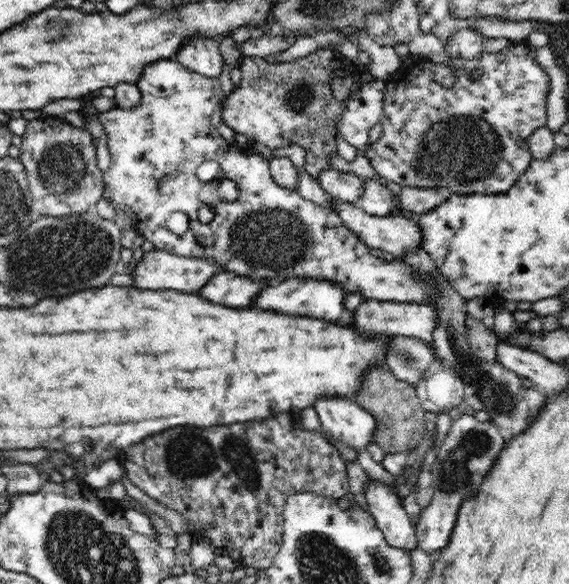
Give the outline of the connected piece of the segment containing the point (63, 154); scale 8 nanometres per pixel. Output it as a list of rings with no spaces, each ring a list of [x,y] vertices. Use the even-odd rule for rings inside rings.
[[[42,116],[40,119],[27,121],[27,128],[21,138],[21,154],[18,159],[24,165],[28,186],[33,196],[31,208],[34,217],[61,217],[81,213],[93,209],[96,202],[103,199],[105,180],[96,163],[96,147],[88,130],[74,128],[62,117]]]

